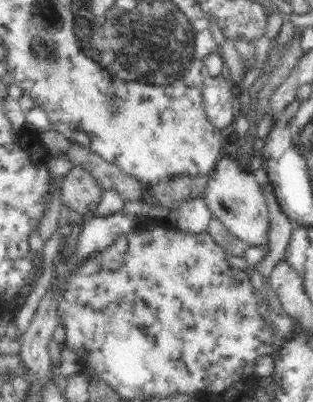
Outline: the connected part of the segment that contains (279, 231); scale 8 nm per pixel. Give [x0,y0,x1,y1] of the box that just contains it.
[255,180,296,278]

